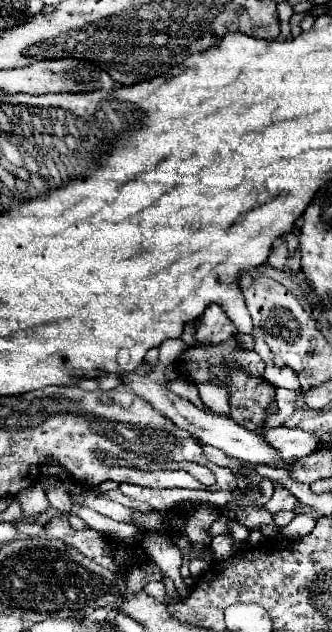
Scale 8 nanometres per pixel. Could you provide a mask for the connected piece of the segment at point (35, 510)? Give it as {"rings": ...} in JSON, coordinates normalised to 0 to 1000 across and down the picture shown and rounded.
{"rings":[[[108,764],[108,767],[96,767],[90,774],[78,774],[78,777],[66,777],[60,783],[54,783],[54,790],[60,790],[60,796],[66,796],[66,818],[60,818],[57,826],[84,826],[99,818],[120,815],[120,812],[133,812],[139,805],[151,805],[151,796],[145,796],[145,790],[139,790],[139,780],[133,780],[133,774]]]}

